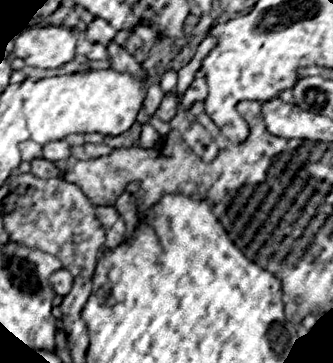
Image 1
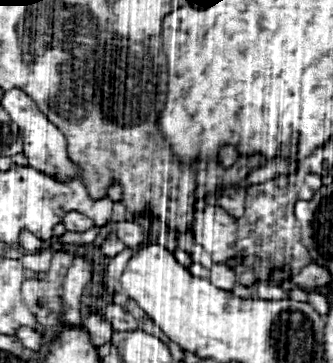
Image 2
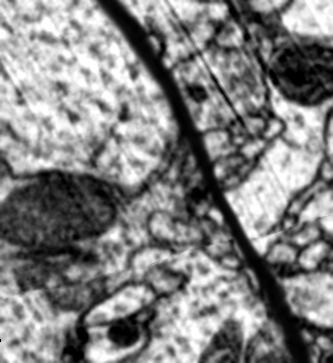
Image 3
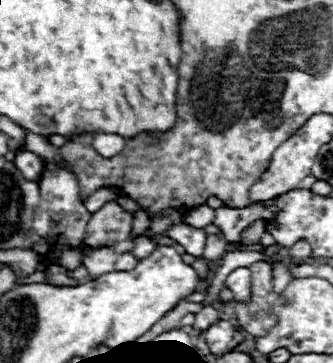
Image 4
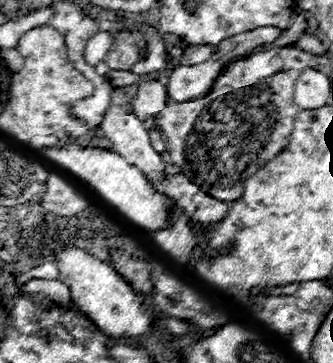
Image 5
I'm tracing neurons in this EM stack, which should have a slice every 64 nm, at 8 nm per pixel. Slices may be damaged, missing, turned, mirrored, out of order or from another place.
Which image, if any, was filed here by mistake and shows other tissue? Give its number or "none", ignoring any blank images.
5

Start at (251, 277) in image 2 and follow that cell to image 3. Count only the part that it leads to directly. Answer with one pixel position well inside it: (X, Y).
(253, 127)

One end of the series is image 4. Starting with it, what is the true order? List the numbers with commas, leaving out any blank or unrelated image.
4, 2, 1, 3

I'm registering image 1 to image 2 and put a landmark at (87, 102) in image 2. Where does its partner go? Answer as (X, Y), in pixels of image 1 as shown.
(278, 178)

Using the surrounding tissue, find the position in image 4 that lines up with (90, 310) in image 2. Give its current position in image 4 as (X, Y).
(225, 318)

